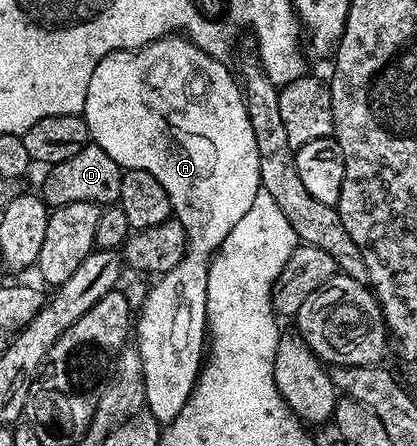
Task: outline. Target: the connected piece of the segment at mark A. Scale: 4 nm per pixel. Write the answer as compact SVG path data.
M180 33L164 35L162 39L157 39L154 43L149 43L146 47L139 47L136 51L112 51L105 55L95 65L95 73L91 73L91 85L87 85L87 97L85 98L85 110L83 118L87 129L89 130L90 140L96 146L102 147L122 169L146 170L156 178L163 189L166 190L167 197L170 198L172 207L172 218L178 219L185 230L185 250L186 253L175 265L175 269L165 272L156 280L157 283L145 295L145 300L141 303L141 312L135 315L135 335L137 331L137 340L135 346L141 354L143 361L143 381L145 382L145 407L148 414L154 416L161 425L168 425L175 417L179 417L179 409L187 405L191 397L194 385L197 384L197 376L200 374L203 366L203 354L207 349L207 277L209 276L209 265L213 261L213 256L223 245L227 233L235 229L235 224L247 214L247 209L251 209L251 201L255 201L255 193L262 191L259 171L259 148L255 141L255 132L251 127L251 117L248 116L247 105L243 94L242 84L235 78L231 72L225 68L226 64L222 60L211 57L203 53Z

